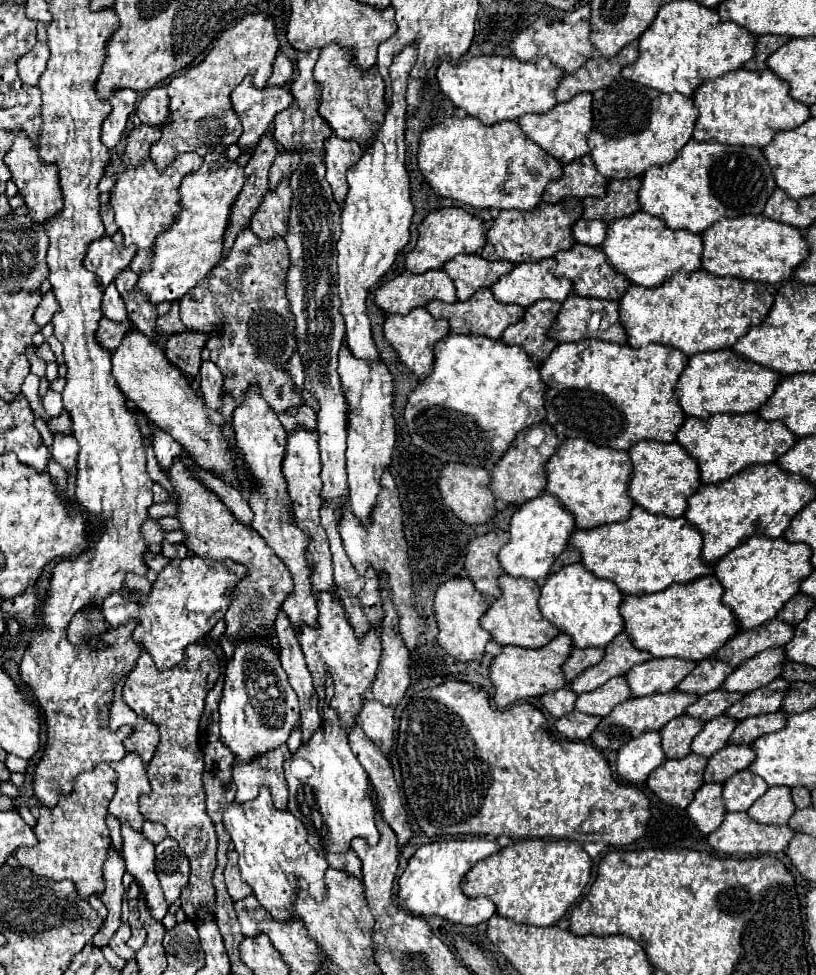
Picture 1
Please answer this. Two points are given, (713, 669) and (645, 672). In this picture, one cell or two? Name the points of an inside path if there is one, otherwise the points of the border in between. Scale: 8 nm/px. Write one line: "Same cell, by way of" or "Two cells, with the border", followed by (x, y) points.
Two cells, with the border (677, 690), (677, 686), (696, 668), (697, 662)

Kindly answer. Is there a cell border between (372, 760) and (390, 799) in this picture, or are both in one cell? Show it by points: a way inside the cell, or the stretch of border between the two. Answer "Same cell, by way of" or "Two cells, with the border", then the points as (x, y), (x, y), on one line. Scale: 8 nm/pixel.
Same cell, by way of (377, 779)

